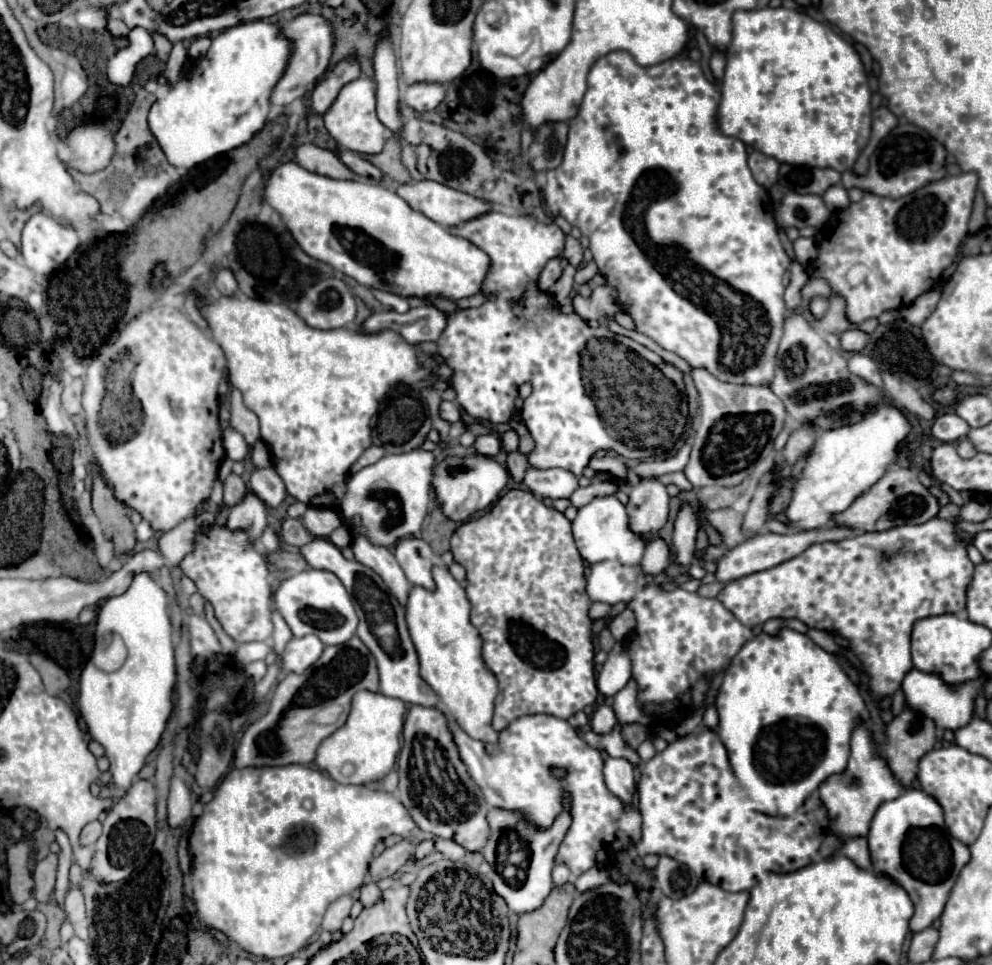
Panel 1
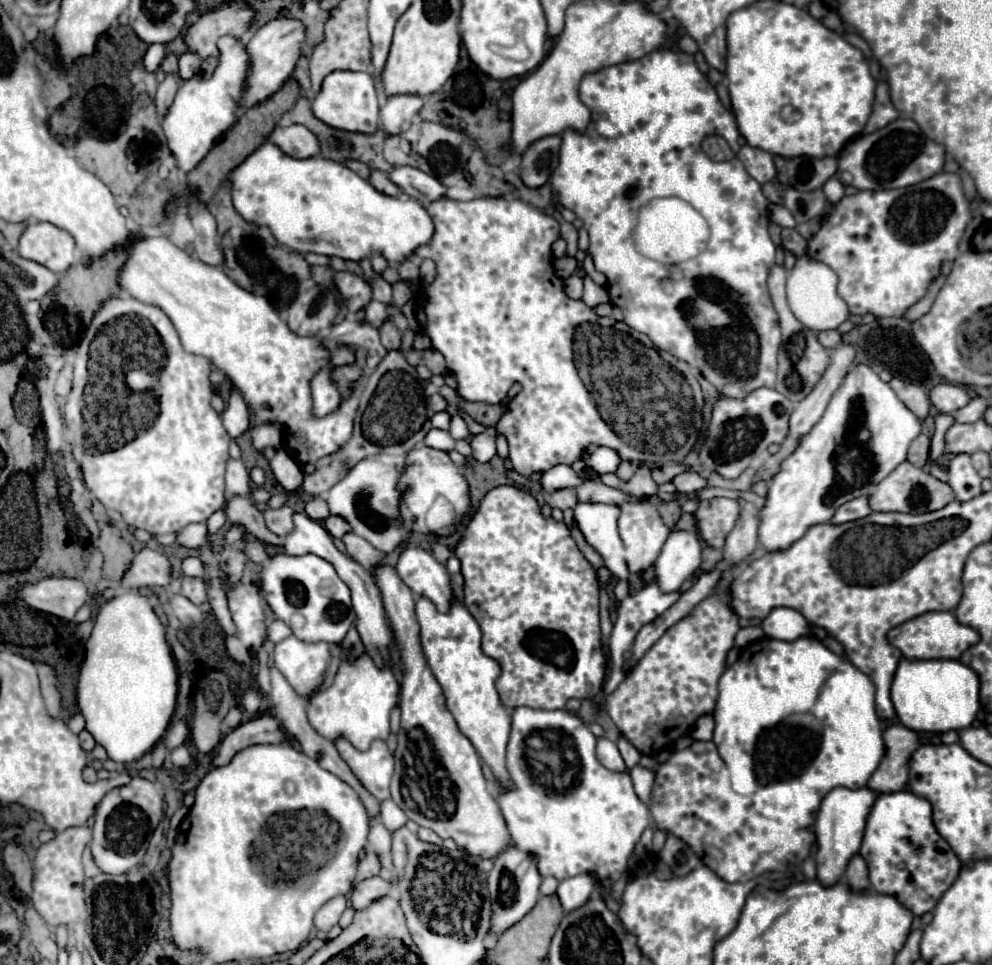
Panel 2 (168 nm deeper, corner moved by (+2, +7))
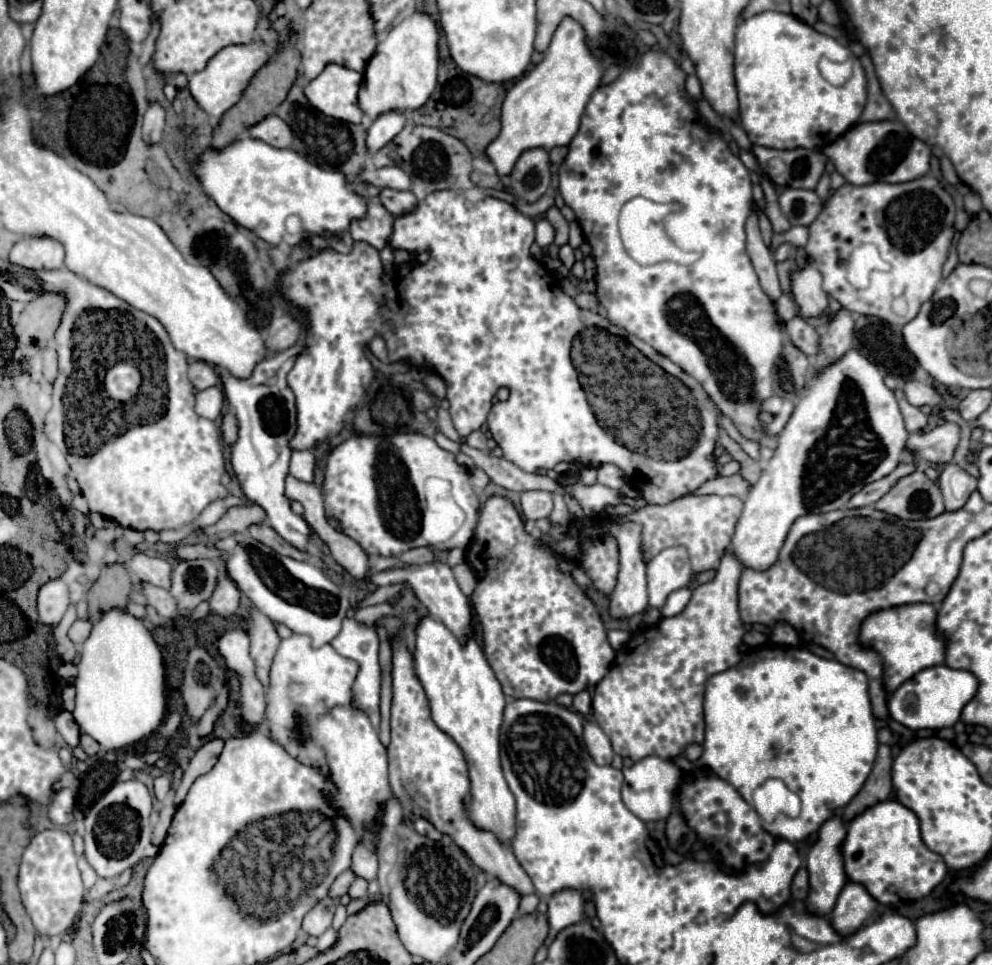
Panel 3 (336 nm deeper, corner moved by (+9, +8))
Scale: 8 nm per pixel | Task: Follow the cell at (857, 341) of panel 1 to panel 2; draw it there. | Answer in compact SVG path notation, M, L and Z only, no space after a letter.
M827 330L827 332L821 332L819 334L819 342L825 346L825 348L835 348L837 344L843 342L843 336L839 330Z

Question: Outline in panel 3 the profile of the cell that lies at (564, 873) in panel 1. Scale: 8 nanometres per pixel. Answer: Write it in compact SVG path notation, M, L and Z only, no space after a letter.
M526 895L524 899L520 899L520 915L528 915L528 913L534 913L536 911L536 907L538 907L538 903L540 903L540 899L538 899L538 895Z

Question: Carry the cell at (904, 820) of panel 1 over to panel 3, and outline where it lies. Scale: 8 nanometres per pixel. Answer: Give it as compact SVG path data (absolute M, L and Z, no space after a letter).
M894 799L878 803L852 819L840 851L848 881L860 883L882 907L918 901L930 895L948 875L940 855L930 851L920 839L916 815Z

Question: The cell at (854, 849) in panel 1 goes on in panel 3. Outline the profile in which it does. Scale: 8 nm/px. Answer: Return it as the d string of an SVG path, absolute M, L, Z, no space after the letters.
M848 881L830 915L830 923L840 935L852 935L872 919L876 907L878 903L862 885Z

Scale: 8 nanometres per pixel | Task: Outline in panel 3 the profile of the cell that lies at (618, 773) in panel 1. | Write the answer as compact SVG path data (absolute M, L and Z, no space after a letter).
M586 721L584 723L584 743L596 765L610 765L612 763L612 745L602 727L596 721Z

